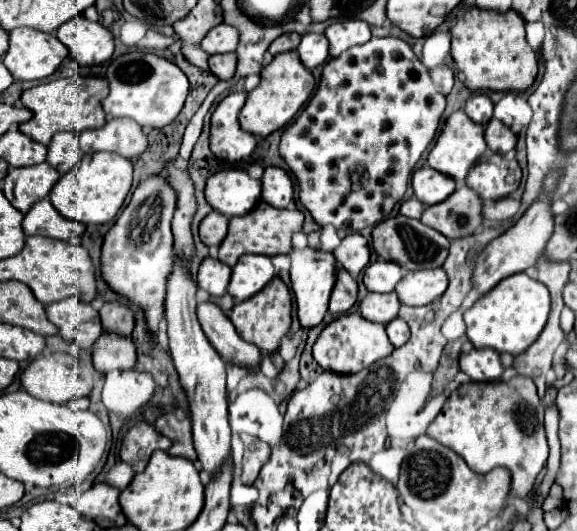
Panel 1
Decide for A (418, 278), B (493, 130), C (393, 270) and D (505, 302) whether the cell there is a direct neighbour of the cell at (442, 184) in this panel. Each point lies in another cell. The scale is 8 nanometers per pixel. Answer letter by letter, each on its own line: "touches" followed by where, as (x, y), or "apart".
A: apart
B: apart
C: apart
D: apart

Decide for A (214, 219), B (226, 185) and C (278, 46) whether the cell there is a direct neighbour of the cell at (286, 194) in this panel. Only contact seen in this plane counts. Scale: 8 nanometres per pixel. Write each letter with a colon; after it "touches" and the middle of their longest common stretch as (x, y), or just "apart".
A: apart
B: touches (261, 189)
C: apart

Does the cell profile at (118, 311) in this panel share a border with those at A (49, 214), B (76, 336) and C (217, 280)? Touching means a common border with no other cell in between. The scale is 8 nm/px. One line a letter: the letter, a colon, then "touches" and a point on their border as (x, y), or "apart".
A: apart
B: touches (99, 319)
C: apart

